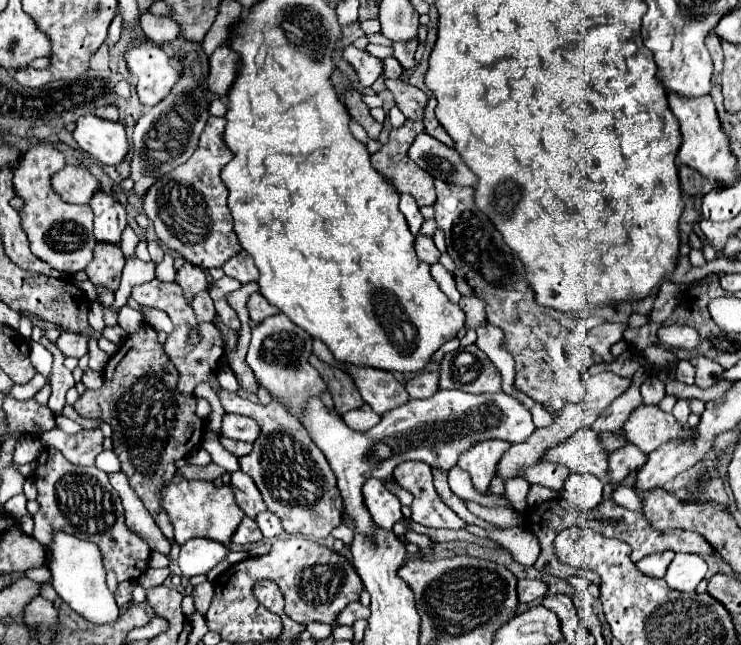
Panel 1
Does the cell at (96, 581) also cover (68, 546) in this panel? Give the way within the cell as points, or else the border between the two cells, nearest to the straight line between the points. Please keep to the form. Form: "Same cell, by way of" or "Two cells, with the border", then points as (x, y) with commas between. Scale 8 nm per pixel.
Same cell, by way of (78, 564)

